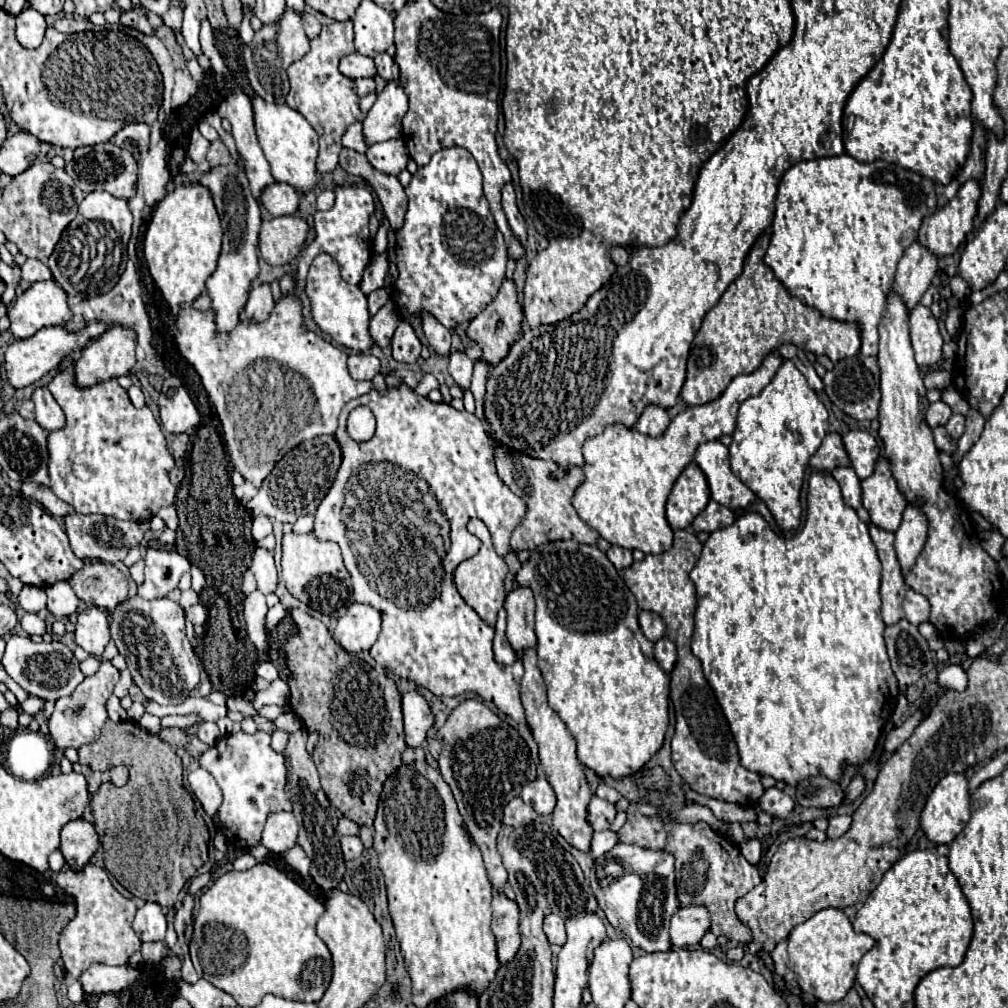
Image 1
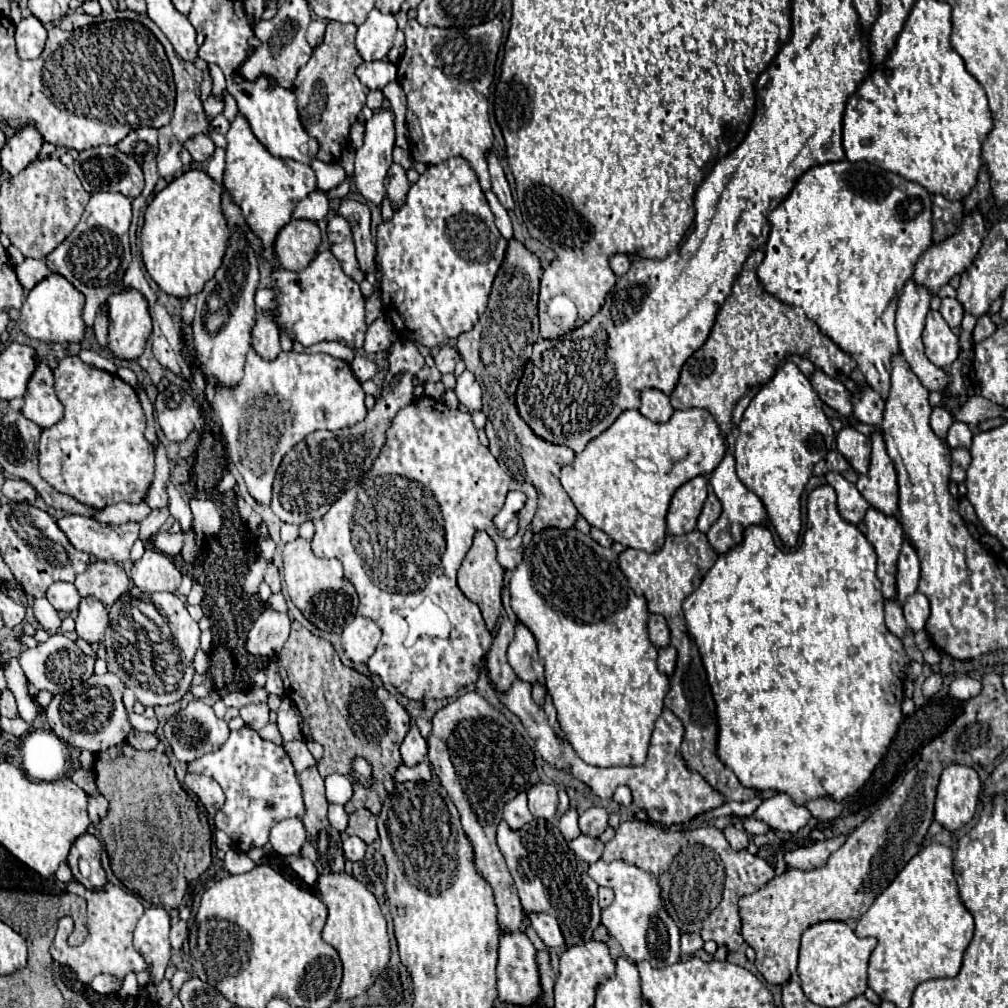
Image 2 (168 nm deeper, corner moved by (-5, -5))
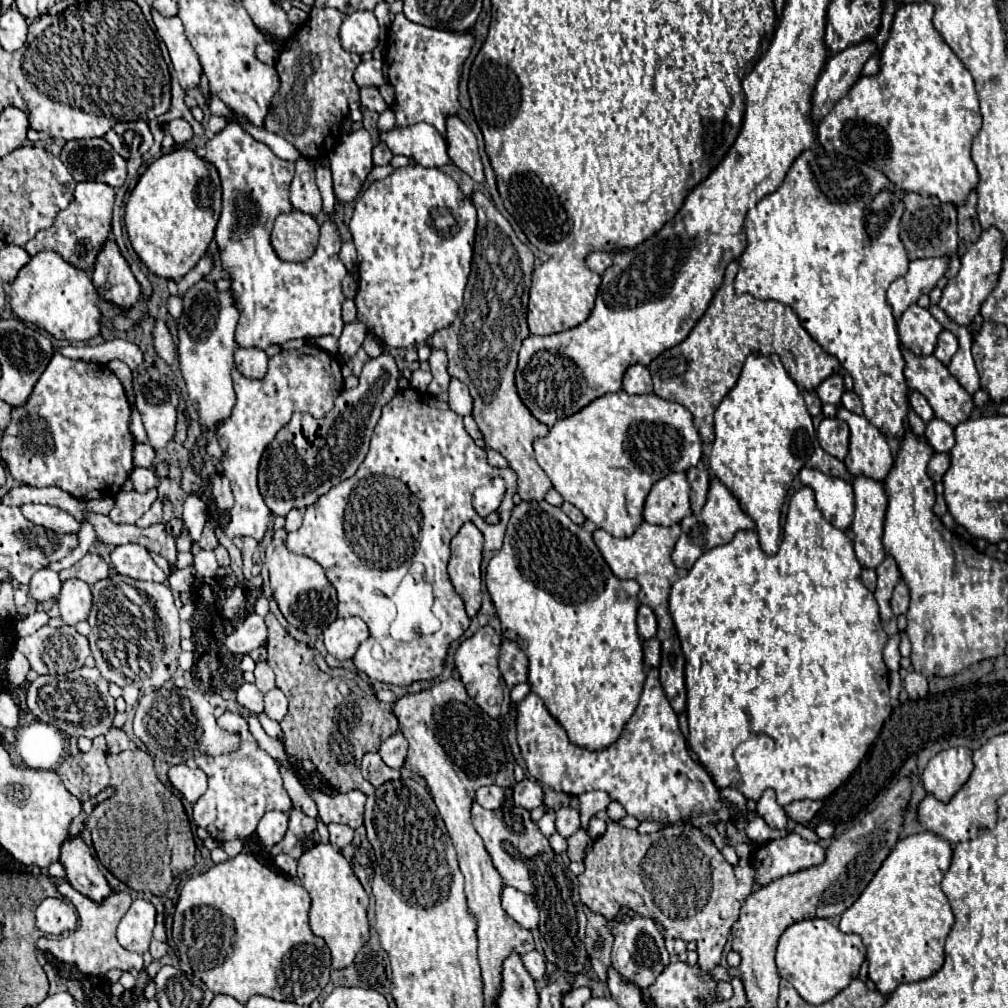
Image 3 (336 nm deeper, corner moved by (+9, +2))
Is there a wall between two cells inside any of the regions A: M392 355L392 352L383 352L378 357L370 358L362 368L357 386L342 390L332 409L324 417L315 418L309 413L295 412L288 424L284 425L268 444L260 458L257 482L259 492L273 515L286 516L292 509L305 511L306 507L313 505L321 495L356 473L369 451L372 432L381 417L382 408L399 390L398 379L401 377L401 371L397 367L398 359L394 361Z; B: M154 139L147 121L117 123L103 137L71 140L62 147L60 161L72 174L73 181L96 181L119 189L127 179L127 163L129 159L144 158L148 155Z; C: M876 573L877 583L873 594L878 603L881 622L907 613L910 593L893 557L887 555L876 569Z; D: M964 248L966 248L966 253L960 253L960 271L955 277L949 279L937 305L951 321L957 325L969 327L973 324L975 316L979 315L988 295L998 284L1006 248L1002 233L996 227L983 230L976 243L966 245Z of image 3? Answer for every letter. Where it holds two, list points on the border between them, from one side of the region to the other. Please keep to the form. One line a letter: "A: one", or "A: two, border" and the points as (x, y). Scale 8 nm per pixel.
A: one
B: two, border (103, 137), (114, 149), (126, 160)
C: two, border (901, 578), (893, 586), (889, 601), (894, 616)
D: one

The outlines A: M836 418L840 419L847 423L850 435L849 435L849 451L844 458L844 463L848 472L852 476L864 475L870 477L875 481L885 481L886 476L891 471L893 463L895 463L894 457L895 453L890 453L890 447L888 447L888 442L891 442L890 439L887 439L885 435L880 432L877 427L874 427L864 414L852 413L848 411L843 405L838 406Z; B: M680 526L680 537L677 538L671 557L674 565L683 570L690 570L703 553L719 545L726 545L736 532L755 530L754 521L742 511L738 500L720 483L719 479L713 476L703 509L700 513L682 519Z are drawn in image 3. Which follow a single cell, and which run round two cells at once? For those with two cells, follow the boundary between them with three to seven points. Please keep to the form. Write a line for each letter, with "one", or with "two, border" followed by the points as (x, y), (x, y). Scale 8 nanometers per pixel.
A: one
B: one

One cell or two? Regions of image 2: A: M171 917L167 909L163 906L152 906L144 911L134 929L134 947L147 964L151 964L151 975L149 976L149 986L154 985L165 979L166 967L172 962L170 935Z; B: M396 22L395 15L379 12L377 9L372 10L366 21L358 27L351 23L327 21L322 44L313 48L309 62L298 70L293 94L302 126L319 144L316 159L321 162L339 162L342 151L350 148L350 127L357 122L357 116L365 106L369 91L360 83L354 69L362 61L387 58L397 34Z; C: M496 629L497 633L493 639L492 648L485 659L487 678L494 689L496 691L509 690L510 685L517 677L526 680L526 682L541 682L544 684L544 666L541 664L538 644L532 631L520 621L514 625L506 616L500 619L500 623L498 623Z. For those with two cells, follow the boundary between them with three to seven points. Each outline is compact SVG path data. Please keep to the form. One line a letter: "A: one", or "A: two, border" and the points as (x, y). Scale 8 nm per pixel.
A: one
B: two, border (357, 27), (354, 45), (363, 60)
C: two, border (515, 625), (514, 633), (507, 647), (506, 657), (516, 677)

